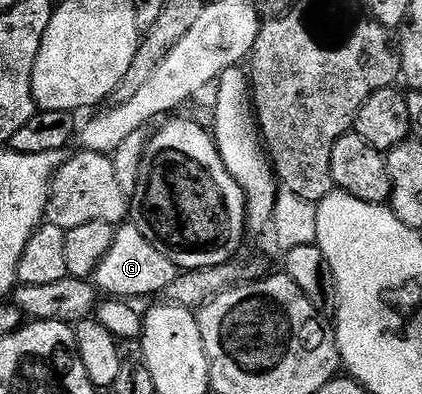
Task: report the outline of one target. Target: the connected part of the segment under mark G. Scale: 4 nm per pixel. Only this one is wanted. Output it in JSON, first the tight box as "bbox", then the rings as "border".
{"bbox":[91,221,179,301],"border":[[[132,221],[117,227],[115,241],[111,241],[111,249],[107,249],[107,257],[99,261],[96,273],[91,277],[97,284],[98,292],[109,297],[116,297],[126,301],[138,301],[144,295],[160,296],[169,286],[177,280],[179,268],[159,253],[143,233]]]}

